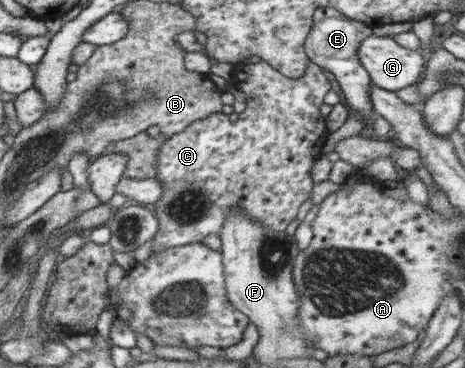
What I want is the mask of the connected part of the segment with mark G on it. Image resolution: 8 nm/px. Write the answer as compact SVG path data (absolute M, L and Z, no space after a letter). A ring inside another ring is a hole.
M370 35L360 43L358 56L362 66L368 71L372 84L381 89L397 92L415 85L425 73L426 54L401 47L392 37Z

